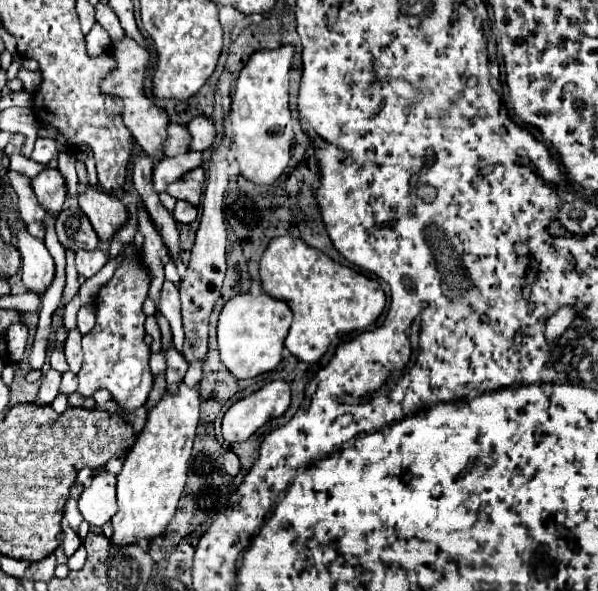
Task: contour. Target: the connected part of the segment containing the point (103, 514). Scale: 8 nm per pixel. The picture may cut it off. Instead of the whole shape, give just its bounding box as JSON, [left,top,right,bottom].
[79,472,117,526]

